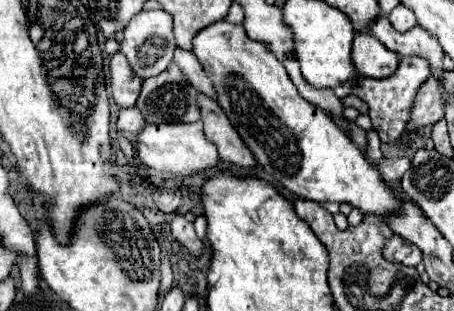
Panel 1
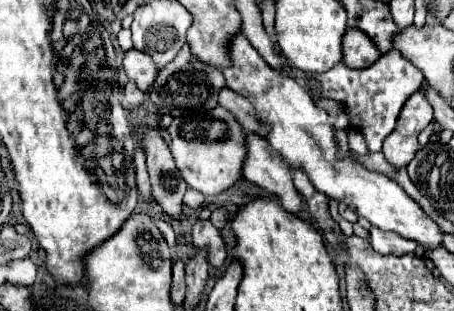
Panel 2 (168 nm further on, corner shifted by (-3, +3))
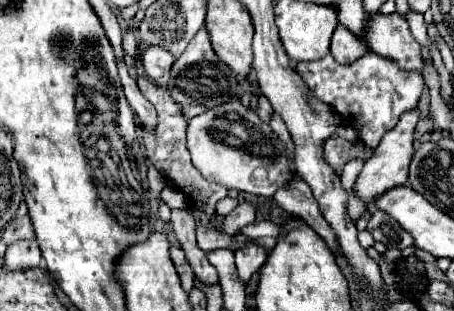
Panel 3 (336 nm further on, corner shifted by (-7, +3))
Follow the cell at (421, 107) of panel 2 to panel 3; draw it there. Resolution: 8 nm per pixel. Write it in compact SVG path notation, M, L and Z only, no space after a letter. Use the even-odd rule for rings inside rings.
M411 110L411 112L403 114L399 118L399 122L395 124L395 128L391 128L391 132L387 132L387 136L383 136L379 146L373 150L371 158L365 162L365 166L359 172L359 176L355 180L355 186L353 186L355 196L365 206L371 204L371 200L375 200L375 196L381 196L385 190L407 184L407 172L409 172L411 156L413 156L413 130L415 130L417 122L419 122L419 112L417 110Z

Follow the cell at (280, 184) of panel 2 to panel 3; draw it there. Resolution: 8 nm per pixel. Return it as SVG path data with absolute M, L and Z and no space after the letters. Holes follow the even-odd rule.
M301 178L297 180L291 180L287 186L279 188L275 192L275 202L291 216L303 220L305 224L309 224L323 240L325 244L329 246L329 250L337 256L343 256L341 248L339 248L339 242L335 240L335 232L331 230L331 226L325 222L319 206L317 206L317 200L313 198L313 192L311 188L307 186L307 182L303 182Z

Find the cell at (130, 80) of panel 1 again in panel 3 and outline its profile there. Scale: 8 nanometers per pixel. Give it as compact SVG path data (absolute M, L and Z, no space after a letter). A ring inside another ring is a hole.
M147 46L143 52L143 60L141 60L145 76L153 82L157 82L165 74L169 74L173 62L175 62L175 56L171 56L171 52L167 52L165 48L159 48L159 46Z

